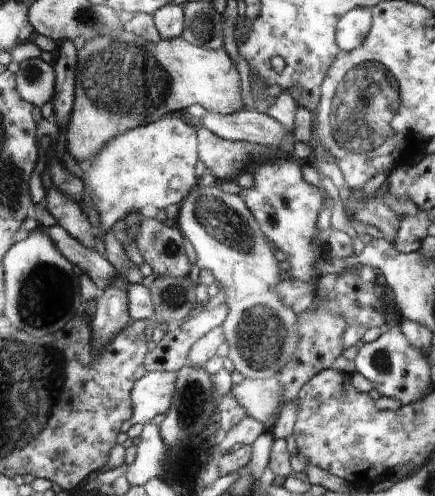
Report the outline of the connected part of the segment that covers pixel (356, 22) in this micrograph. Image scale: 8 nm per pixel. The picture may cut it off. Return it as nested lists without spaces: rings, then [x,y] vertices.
[[[358,7],[344,14],[336,23],[335,41],[340,51],[352,52],[364,42],[370,32],[371,8]]]

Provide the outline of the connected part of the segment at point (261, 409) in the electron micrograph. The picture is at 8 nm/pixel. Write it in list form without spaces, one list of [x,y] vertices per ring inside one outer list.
[[[236,376],[232,386],[234,398],[246,410],[248,417],[258,420],[265,426],[266,431],[271,431],[277,422],[274,418],[278,414],[278,406],[282,400],[282,388],[285,388],[278,377],[269,379],[239,378]]]

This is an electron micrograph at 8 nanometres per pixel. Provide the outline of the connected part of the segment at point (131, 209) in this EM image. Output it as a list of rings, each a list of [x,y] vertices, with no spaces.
[[[178,116],[160,117],[112,138],[85,166],[86,189],[91,192],[100,216],[100,225],[95,230],[101,227],[110,231],[118,220],[140,213],[149,204],[162,210],[182,202],[198,182],[194,174],[197,162],[196,130]]]

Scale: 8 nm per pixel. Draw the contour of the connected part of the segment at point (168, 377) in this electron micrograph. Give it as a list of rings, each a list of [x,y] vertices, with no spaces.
[[[152,371],[135,382],[132,402],[134,412],[127,426],[150,422],[156,414],[166,414],[173,405],[179,374]]]

